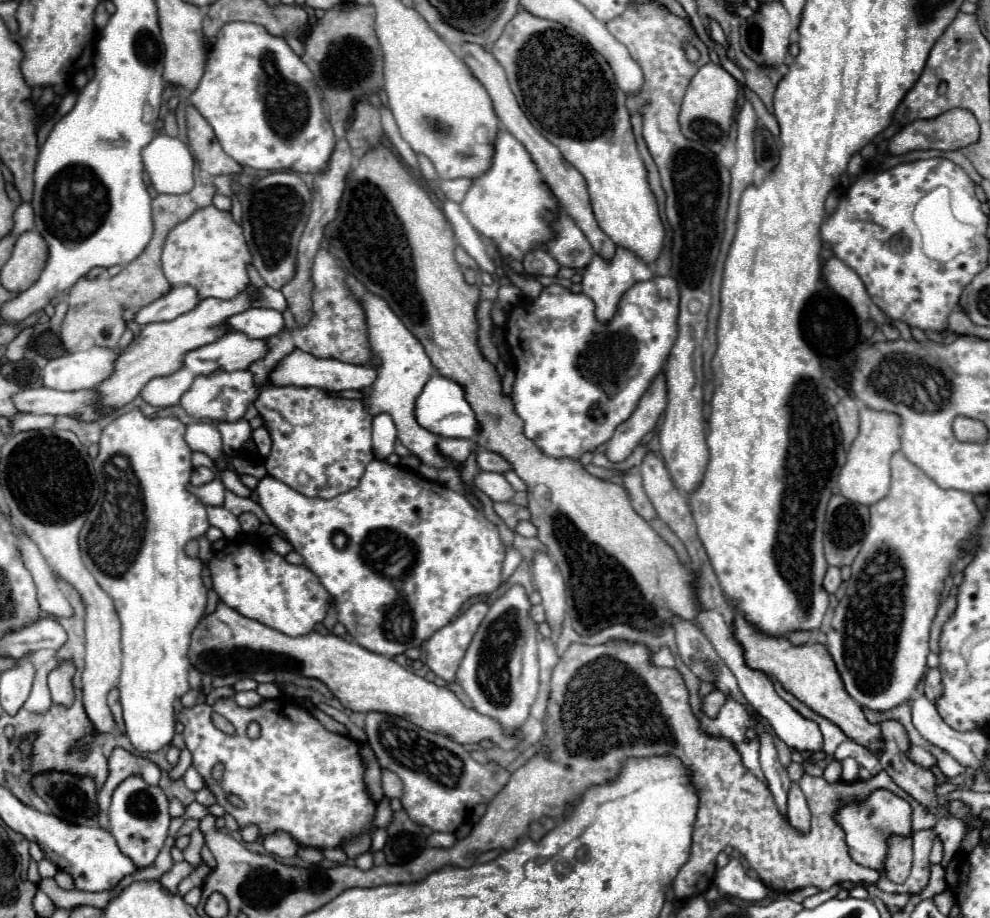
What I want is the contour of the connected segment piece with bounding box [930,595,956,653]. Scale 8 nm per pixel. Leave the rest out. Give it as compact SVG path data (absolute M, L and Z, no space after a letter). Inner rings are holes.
M948 595L948 597L942 601L942 605L940 605L940 609L938 609L938 615L936 615L934 623L932 623L932 633L930 633L930 649L932 649L934 653L938 653L938 651L940 651L940 649L938 649L938 641L940 641L942 625L944 625L944 623L952 617L954 609L956 609L956 595Z

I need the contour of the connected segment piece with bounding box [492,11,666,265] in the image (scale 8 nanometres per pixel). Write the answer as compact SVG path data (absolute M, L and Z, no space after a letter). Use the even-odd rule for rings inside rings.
M520 11L508 21L492 55L504 67L530 123L584 175L600 229L618 247L632 251L648 265L654 263L664 249L666 231L636 149L626 95L618 89L608 61L578 33L528 11Z

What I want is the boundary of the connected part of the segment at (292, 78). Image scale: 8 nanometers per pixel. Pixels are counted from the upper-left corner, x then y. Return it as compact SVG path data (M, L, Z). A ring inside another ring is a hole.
M234 21L220 29L218 41L210 51L206 73L198 89L190 93L190 103L212 125L222 149L244 167L322 173L322 169L326 169L326 161L330 161L330 153L334 151L332 125L328 121L322 93L314 85L314 75L282 37L266 33L266 29L256 23Z

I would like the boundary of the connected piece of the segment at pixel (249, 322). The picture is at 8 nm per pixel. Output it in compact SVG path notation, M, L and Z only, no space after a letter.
M252 307L228 319L234 331L246 333L252 339L268 339L284 329L284 317L280 311L266 307Z

